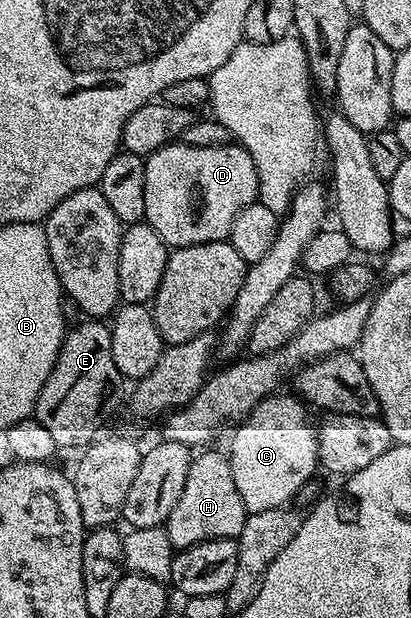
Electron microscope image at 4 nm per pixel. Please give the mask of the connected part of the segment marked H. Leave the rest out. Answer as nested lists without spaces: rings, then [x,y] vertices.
[[[212,449],[201,450],[199,452],[201,455],[197,454],[195,458],[193,458],[192,464],[190,465],[190,473],[186,473],[186,489],[182,489],[182,497],[178,497],[178,505],[174,505],[174,513],[170,513],[166,524],[169,539],[172,542],[172,546],[176,549],[181,547],[193,547],[202,541],[210,541],[211,539],[236,539],[242,533],[242,525],[248,520],[249,512],[245,511],[242,505],[242,497],[238,497],[238,488],[234,485],[234,473],[230,469],[230,461],[228,460],[227,454],[225,454],[223,450],[221,452],[208,450]]]

